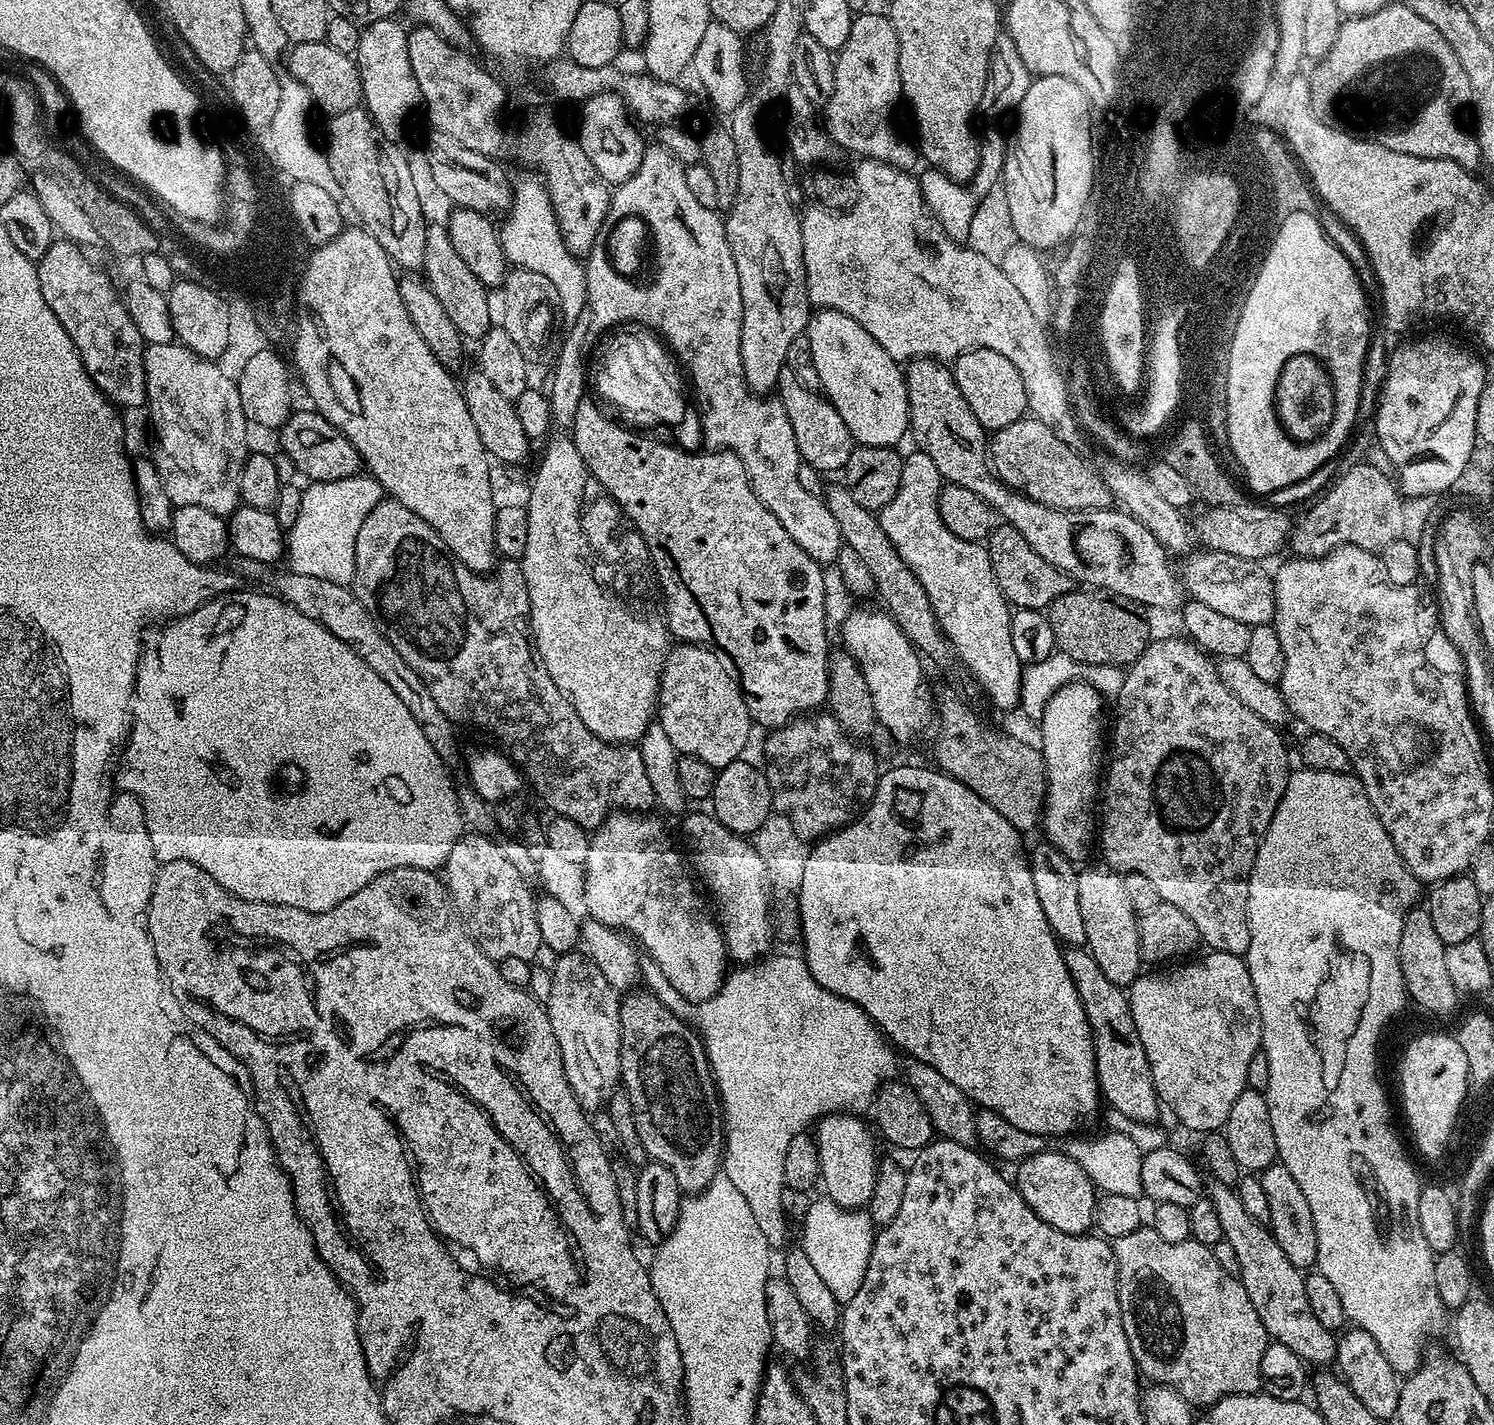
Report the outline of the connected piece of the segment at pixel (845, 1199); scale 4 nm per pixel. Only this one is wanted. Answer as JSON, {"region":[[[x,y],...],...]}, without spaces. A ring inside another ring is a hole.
{"region":[[[835,1112],[820,1117],[815,1125],[814,1139],[816,1149],[820,1151],[820,1179],[825,1188],[827,1199],[833,1200],[843,1208],[865,1207],[864,1203],[878,1188],[878,1159],[876,1144],[872,1141],[873,1129],[860,1121],[859,1115],[851,1112]]]}

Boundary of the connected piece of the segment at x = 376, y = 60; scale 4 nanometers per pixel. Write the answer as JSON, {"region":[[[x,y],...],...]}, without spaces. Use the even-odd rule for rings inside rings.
{"region":[[[391,18],[363,25],[354,53],[364,91],[363,107],[368,109],[376,131],[385,141],[402,139],[408,132],[412,115],[422,104],[418,78],[414,78],[414,66],[410,66],[408,32],[398,20]]]}

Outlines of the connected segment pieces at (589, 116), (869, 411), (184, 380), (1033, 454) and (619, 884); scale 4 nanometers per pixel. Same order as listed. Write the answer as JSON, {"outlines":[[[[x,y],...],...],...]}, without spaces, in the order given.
{"outlines":[[[[598,93],[597,96],[583,101],[580,109],[578,139],[582,150],[586,150],[586,158],[590,158],[594,170],[598,170],[600,179],[605,184],[615,186],[626,182],[642,162],[646,141],[636,133],[637,125],[630,119],[630,111],[624,100],[618,93]]],[[[833,308],[811,313],[806,347],[818,370],[823,395],[842,414],[853,441],[866,448],[890,448],[909,435],[908,391],[904,368],[857,320]]],[[[180,342],[150,344],[144,349],[144,387],[148,390],[146,408],[152,411],[150,424],[160,424],[160,435],[154,438],[154,461],[166,494],[175,507],[202,506],[214,515],[227,518],[242,504],[240,475],[244,461],[250,455],[250,423],[242,412],[237,381],[228,377],[218,365]]],[[[1031,416],[997,429],[989,441],[990,464],[1002,484],[1030,497],[1032,501],[1061,512],[1078,510],[1082,514],[1113,505],[1114,497],[1102,482],[1097,469],[1083,458],[1079,451],[1057,438],[1050,426]]],[[[616,810],[591,833],[589,853],[583,863],[586,910],[591,919],[611,928],[619,928],[645,953],[652,952],[653,962],[660,967],[661,974],[668,979],[669,986],[678,995],[685,996],[688,1000],[706,1002],[720,992],[730,968],[724,934],[713,913],[711,916],[704,909],[704,900],[696,893],[696,888],[684,869],[684,860],[680,857],[679,850],[672,845],[663,822],[650,815],[636,810]]]]}

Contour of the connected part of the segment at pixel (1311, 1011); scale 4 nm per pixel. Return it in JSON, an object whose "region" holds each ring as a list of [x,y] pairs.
{"region":[[[1305,766],[1298,767],[1296,772],[1293,771],[1286,782],[1286,790],[1282,794],[1282,798],[1278,802],[1278,806],[1274,810],[1274,818],[1270,822],[1270,826],[1264,832],[1264,838],[1256,847],[1256,857],[1254,858],[1254,866],[1252,873],[1248,876],[1248,925],[1250,926],[1250,946],[1246,953],[1246,963],[1250,970],[1250,982],[1254,982],[1254,994],[1258,1002],[1258,1010],[1260,1011],[1260,1025],[1262,1026],[1262,1051],[1266,1054],[1266,1058],[1270,1062],[1270,1082],[1266,1089],[1268,1097],[1268,1109],[1270,1110],[1270,1126],[1274,1126],[1274,1142],[1276,1143],[1276,1155],[1279,1163],[1283,1164],[1286,1170],[1290,1170],[1290,1174],[1294,1178],[1294,1182],[1298,1182],[1298,1186],[1302,1189],[1302,1194],[1306,1194],[1306,1202],[1310,1206],[1310,1214],[1314,1222],[1314,1230],[1316,1231],[1316,1241],[1318,1242],[1317,1257],[1322,1258],[1322,1271],[1326,1278],[1330,1278],[1330,1282],[1334,1282],[1334,1290],[1338,1290],[1338,1294],[1345,1298],[1353,1296],[1356,1300],[1364,1300],[1364,1320],[1362,1326],[1366,1330],[1366,1334],[1370,1334],[1370,1338],[1374,1338],[1374,1342],[1378,1342],[1378,1350],[1382,1350],[1382,1354],[1386,1354],[1386,1362],[1390,1362],[1390,1366],[1394,1366],[1397,1374],[1411,1374],[1420,1367],[1422,1363],[1422,1351],[1420,1347],[1435,1334],[1440,1328],[1440,1323],[1444,1320],[1446,1309],[1442,1298],[1438,1298],[1438,1286],[1434,1286],[1434,1262],[1436,1256],[1432,1248],[1426,1242],[1426,1238],[1422,1238],[1422,1226],[1418,1226],[1418,1198],[1422,1181],[1416,1173],[1416,1168],[1412,1165],[1412,1160],[1408,1157],[1408,1152],[1404,1149],[1402,1141],[1396,1137],[1396,1132],[1392,1129],[1392,1112],[1388,1109],[1388,1096],[1384,1093],[1384,1084],[1380,1081],[1380,1076],[1376,1073],[1376,1047],[1380,1044],[1380,1035],[1384,1032],[1384,1027],[1403,1010],[1404,1004],[1409,1003],[1408,992],[1404,988],[1404,975],[1402,974],[1402,966],[1400,965],[1400,943],[1402,942],[1402,924],[1406,918],[1406,914],[1410,909],[1417,907],[1420,896],[1420,888],[1422,889],[1421,881],[1417,880],[1412,869],[1404,863],[1404,859],[1400,856],[1400,851],[1394,846],[1394,842],[1390,838],[1390,834],[1386,834],[1386,830],[1382,826],[1382,822],[1378,818],[1378,814],[1374,810],[1374,806],[1370,802],[1370,798],[1366,798],[1366,790],[1362,786],[1362,782],[1356,779],[1355,775],[1348,772],[1328,772],[1326,769],[1312,769]]]}

